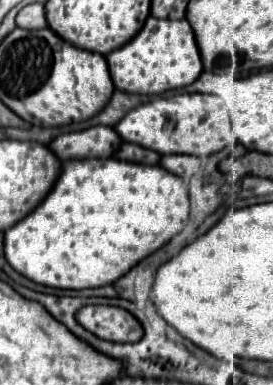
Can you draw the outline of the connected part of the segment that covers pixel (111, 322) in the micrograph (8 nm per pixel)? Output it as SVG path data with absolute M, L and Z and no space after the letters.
M85 305L75 315L77 323L105 341L133 343L143 335L141 323L125 309L111 305Z

